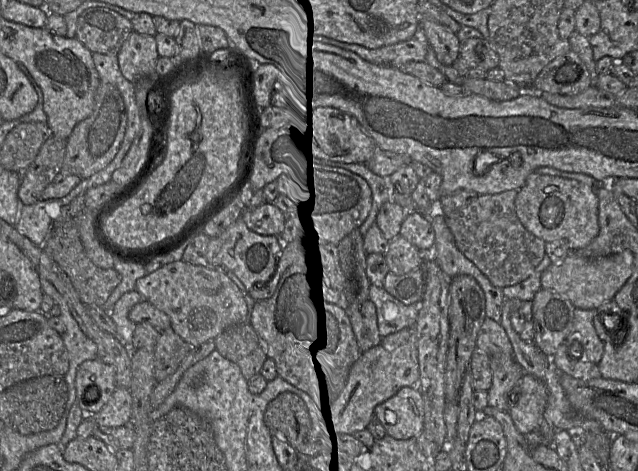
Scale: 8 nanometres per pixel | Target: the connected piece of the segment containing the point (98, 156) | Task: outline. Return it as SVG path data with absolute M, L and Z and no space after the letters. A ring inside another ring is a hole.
M100 82L92 113L74 127L67 139L61 170L86 179L104 169L114 159L123 142L127 122L127 111L120 91L110 83Z

